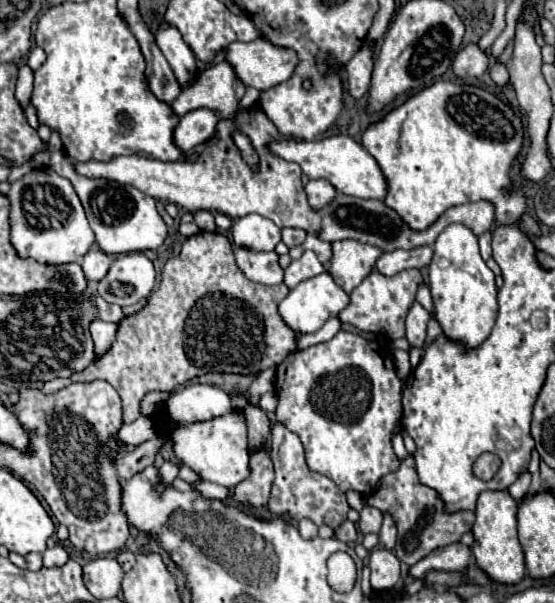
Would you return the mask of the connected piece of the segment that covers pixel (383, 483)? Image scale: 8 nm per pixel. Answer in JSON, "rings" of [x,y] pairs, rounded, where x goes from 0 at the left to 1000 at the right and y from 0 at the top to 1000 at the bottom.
{"rings":[[[735,753],[721,766],[721,776],[714,783],[703,783],[681,796],[681,803],[659,819],[659,836],[667,836],[667,839],[681,842],[688,852],[695,849],[710,859],[714,876],[717,876],[717,905],[710,909],[710,915],[714,915],[717,929],[735,939],[750,935],[753,929],[760,929],[764,922],[771,922],[778,912],[786,912],[793,905],[825,899],[832,892],[832,886],[847,882],[847,876],[854,869],[854,849],[847,849],[847,846],[807,849],[793,819],[782,809],[764,806],[753,796],[742,753]]]}

